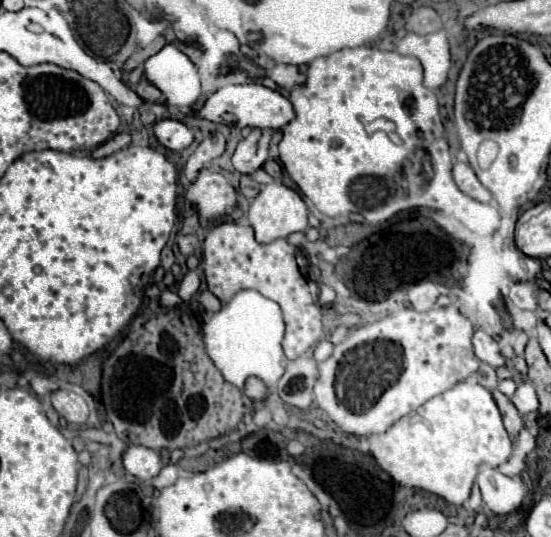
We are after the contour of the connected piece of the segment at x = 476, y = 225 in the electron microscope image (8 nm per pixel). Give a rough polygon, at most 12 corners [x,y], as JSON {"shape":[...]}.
{"shape":[[469,203],[461,223],[479,235],[497,231],[501,215],[495,207]]}

